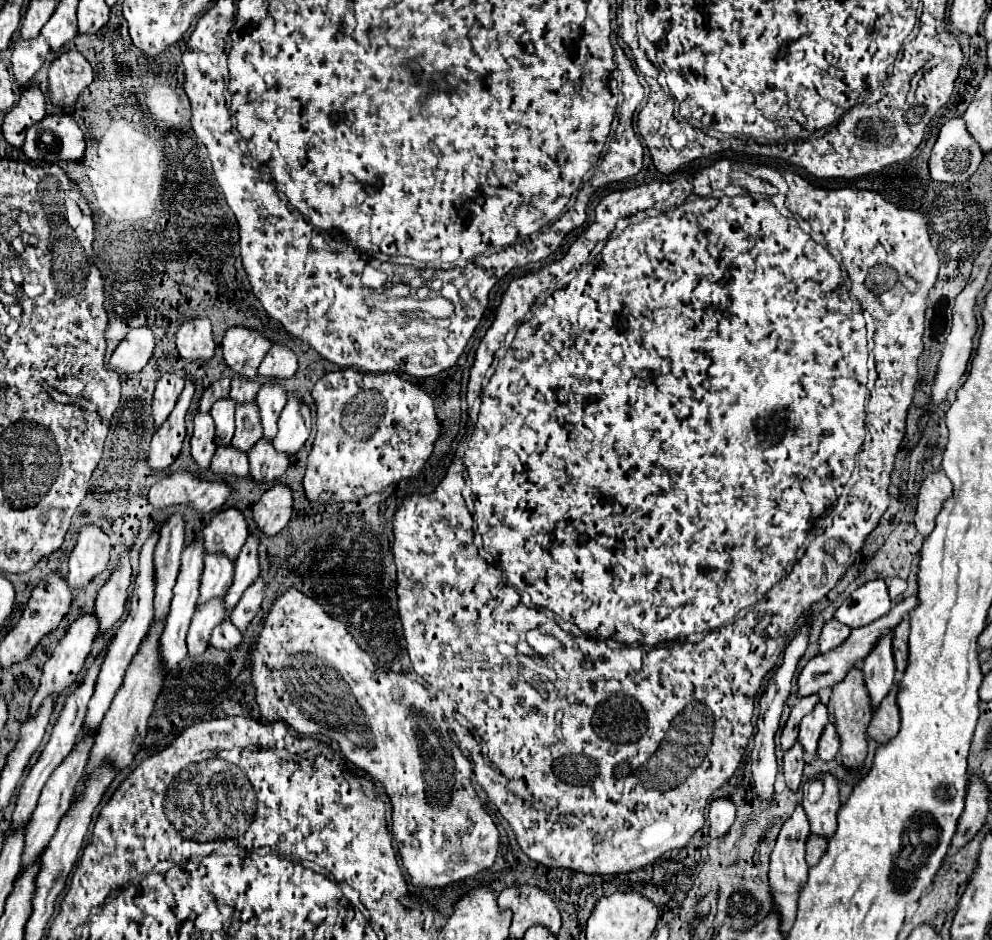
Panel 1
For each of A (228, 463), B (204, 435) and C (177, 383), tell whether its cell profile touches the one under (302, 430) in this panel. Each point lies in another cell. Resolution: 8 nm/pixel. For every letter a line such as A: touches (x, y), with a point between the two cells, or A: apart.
A: apart
B: apart
C: apart

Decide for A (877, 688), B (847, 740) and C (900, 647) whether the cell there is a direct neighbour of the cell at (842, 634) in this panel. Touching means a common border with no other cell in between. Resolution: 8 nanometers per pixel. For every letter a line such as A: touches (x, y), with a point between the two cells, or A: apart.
A: apart
B: apart
C: apart

